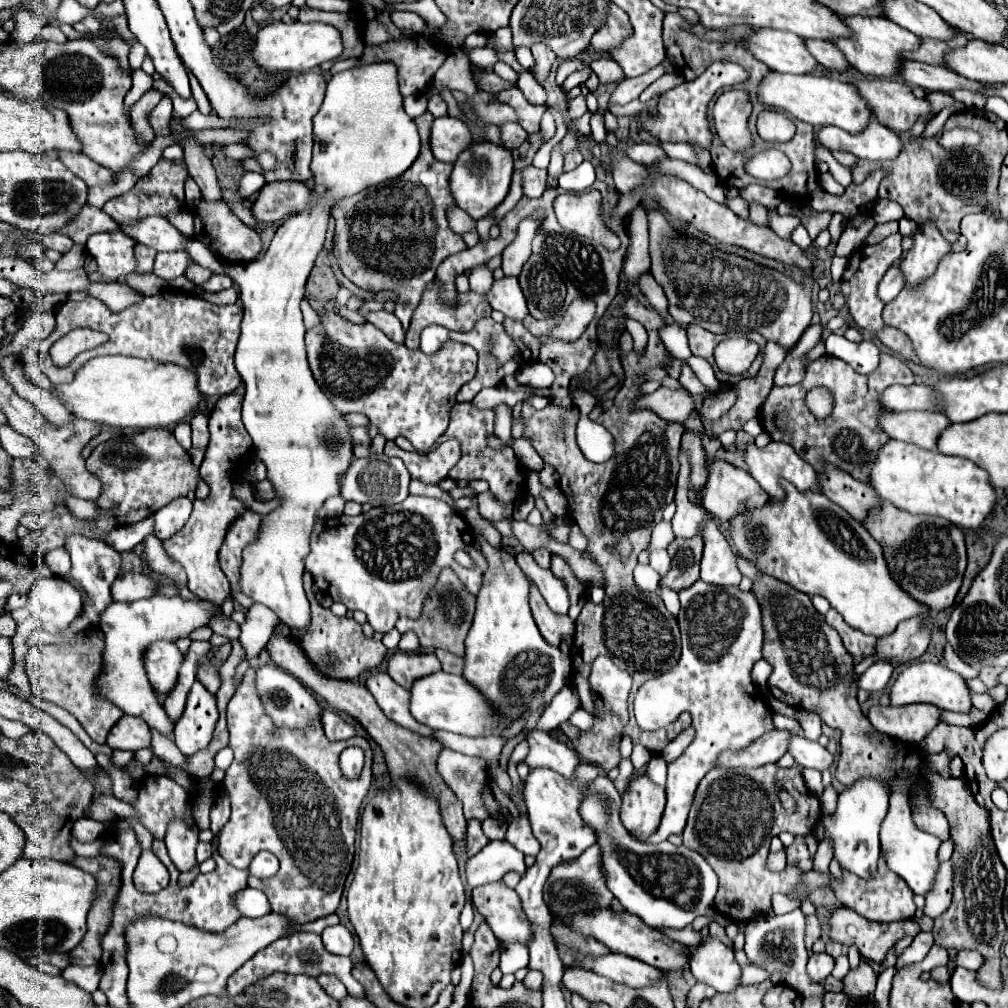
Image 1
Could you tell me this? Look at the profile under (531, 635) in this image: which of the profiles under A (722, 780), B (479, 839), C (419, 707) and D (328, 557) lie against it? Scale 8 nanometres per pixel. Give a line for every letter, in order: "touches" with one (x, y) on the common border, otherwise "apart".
A: apart
B: apart
C: touches (484, 699)
D: touches (486, 570)

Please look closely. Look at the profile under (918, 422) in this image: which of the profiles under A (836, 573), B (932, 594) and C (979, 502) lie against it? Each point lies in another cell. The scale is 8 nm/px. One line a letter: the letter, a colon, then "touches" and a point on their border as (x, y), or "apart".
A: apart
B: apart
C: touches (912, 444)

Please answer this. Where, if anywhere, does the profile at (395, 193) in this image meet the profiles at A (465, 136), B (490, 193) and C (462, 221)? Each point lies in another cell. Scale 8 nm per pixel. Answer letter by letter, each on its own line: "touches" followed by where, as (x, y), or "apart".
A: touches (431, 149)
B: touches (448, 185)
C: touches (448, 222)

